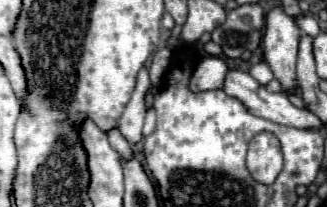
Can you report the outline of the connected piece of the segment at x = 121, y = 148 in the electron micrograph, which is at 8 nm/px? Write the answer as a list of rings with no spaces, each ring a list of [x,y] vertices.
[[[115,126],[115,128],[111,128],[109,132],[107,132],[107,138],[109,138],[109,142],[111,142],[111,146],[123,156],[123,158],[131,158],[133,156],[133,150],[131,150],[131,144],[123,138],[123,134],[119,134],[119,128]]]

